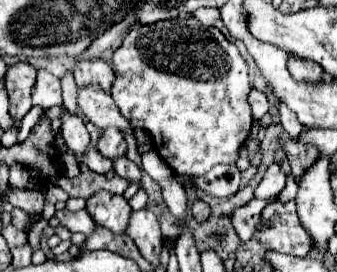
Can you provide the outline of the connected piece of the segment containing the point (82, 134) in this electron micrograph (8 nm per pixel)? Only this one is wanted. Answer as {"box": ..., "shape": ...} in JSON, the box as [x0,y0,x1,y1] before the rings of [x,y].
{"box":[61,110,89,156],"shape":[[[63,110],[61,114],[61,136],[75,156],[81,156],[89,146],[89,132],[83,118],[79,114],[71,114],[69,110]]]}

